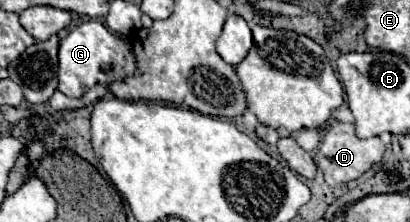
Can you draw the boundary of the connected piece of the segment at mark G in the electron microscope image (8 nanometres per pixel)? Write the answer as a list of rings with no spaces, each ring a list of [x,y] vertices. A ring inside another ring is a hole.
[[[86,21],[60,39],[58,49],[58,89],[68,97],[82,97],[96,83],[108,85],[116,79],[126,79],[134,73],[134,53],[128,39],[112,35],[102,23]]]

